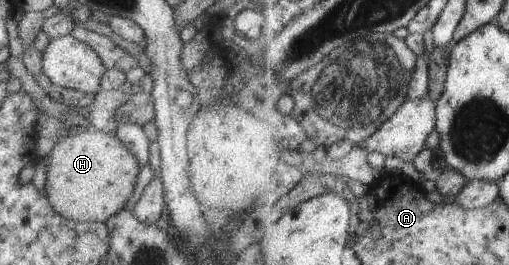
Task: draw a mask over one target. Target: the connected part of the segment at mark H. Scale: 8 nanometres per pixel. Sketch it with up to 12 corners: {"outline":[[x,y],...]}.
{"outline":[[115,135],[59,137],[42,193],[75,222],[105,222],[139,170]]}

